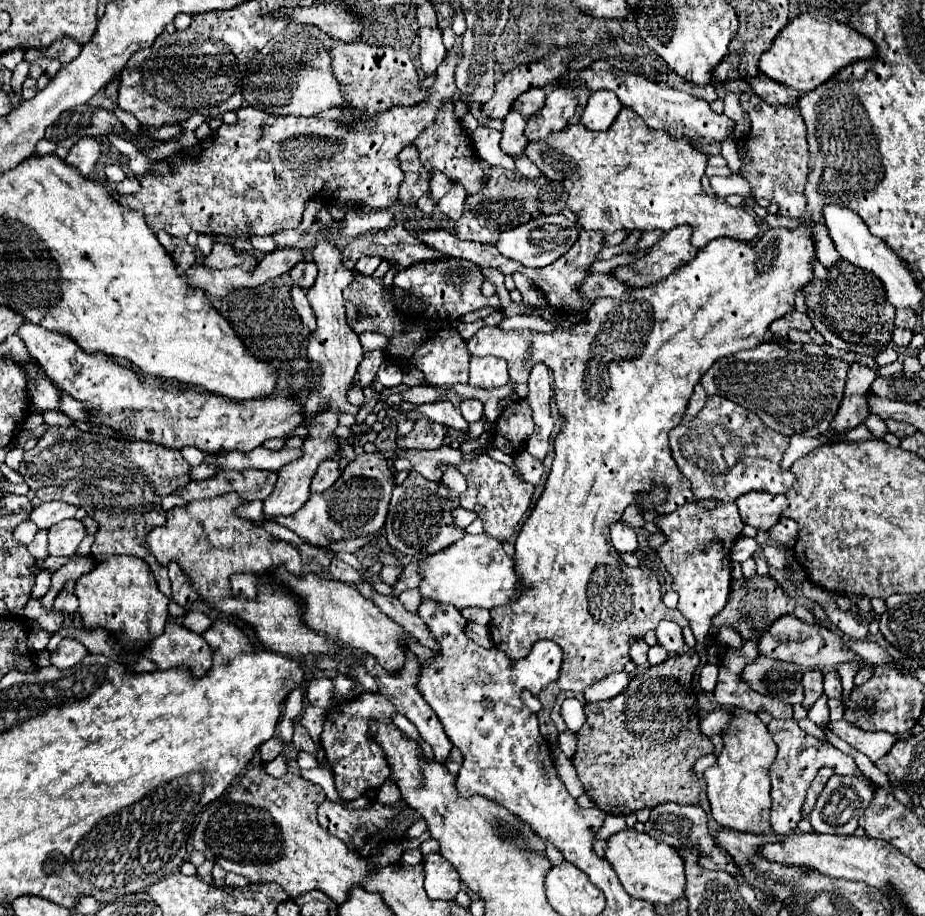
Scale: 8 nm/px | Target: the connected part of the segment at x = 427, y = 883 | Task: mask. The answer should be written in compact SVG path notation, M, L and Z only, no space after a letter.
M432 852L424 858L424 890L430 900L454 900L460 892L460 876L458 872L446 862L440 852Z

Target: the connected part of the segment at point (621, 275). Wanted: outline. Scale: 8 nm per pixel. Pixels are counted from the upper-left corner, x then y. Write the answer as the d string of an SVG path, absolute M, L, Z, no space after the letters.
M678 226L666 232L640 260L618 266L612 274L632 290L654 284L696 256L698 250L692 248L690 236L690 226Z

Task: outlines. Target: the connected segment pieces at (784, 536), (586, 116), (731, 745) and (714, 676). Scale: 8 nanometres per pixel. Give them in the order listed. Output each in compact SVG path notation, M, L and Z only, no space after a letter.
M780 518L780 522L768 532L770 538L782 546L794 546L798 538L798 526L790 518Z
M598 90L590 96L590 100L582 112L580 124L592 132L604 132L612 126L612 122L620 110L622 110L622 104L618 102L618 98L612 92Z
M730 710L732 722L722 730L724 748L714 766L704 770L706 794L712 808L712 818L728 830L766 834L770 828L770 778L768 768L776 756L776 744L768 734L768 728L754 712Z
M706 664L698 676L700 685L716 685L718 680L718 666Z

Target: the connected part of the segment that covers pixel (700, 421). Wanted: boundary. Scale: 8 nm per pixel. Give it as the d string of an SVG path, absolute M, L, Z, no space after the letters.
M710 396L698 418L682 422L670 432L672 456L680 472L686 478L692 478L694 496L734 502L738 496L752 490L770 494L786 494L790 490L794 474L780 466L790 438L782 434L776 438L768 426L752 418L758 416L728 398Z

